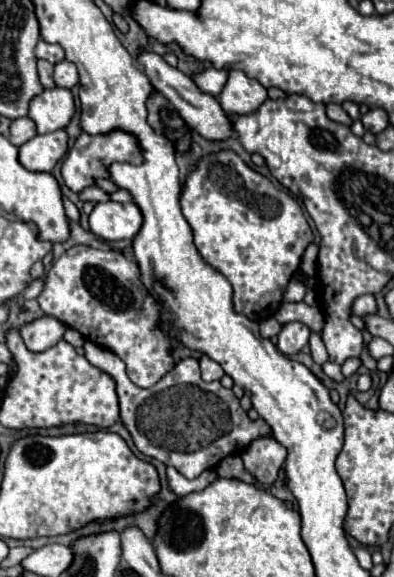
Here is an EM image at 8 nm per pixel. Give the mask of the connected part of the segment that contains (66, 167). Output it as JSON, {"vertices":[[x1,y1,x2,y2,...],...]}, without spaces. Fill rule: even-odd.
{"vertices":[[113,129,113,131,103,133,103,135,81,133,79,139,75,141,75,145,69,149,67,157,63,159,61,177,73,193,81,193,83,189,95,185,95,179,99,179,99,177,107,179,109,167,117,161,125,161,125,163,133,163,133,165,143,163,143,149,139,147,139,141,135,135,131,135,123,129]]}

